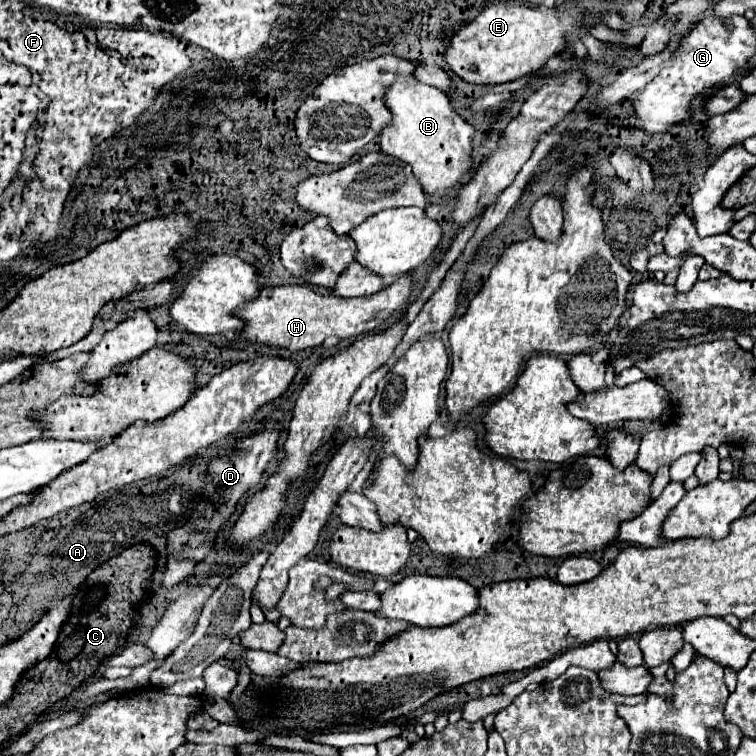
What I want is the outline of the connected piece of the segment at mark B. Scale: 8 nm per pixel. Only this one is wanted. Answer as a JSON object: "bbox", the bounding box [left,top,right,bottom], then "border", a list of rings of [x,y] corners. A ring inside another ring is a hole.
{"bbox":[380,78,474,204],"border":[[[416,78],[396,80],[396,84],[392,84],[392,88],[384,94],[384,102],[392,112],[392,120],[388,128],[380,132],[380,148],[386,154],[410,164],[422,188],[430,190],[436,204],[442,204],[448,198],[446,190],[458,184],[462,176],[472,170],[470,152],[474,128],[454,112],[442,90],[436,90]]]}

